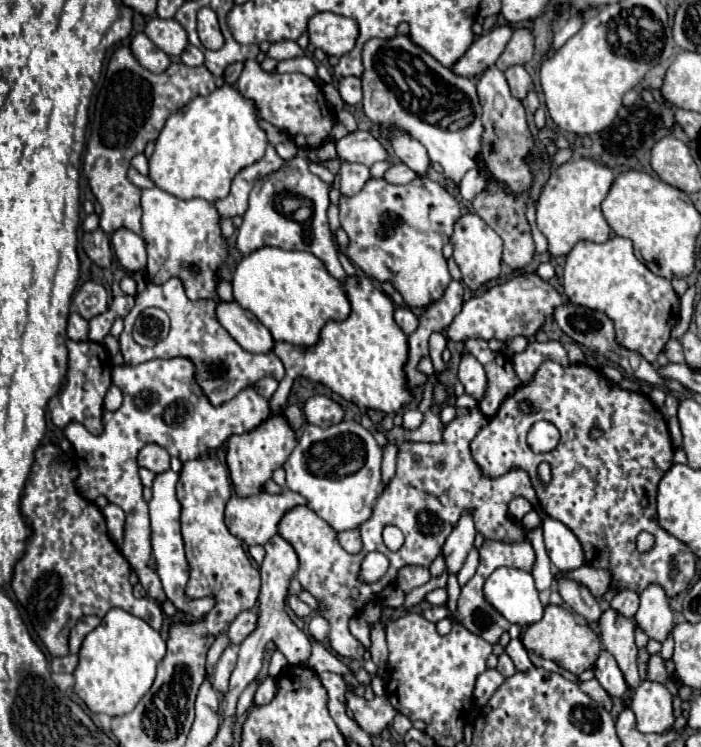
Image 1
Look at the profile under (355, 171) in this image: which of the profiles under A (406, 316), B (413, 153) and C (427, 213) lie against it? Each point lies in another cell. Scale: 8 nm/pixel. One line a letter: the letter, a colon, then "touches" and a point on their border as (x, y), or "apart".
A: apart
B: apart
C: touches (358, 192)

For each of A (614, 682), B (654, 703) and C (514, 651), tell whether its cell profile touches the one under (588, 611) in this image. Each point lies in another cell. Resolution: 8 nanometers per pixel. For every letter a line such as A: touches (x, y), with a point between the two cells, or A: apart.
A: apart
B: apart
C: apart

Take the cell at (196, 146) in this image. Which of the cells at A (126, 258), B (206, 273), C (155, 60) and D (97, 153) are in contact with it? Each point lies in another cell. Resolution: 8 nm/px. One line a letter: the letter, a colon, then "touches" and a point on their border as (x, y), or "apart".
A: apart
B: touches (182, 198)
C: apart
D: touches (179, 109)

